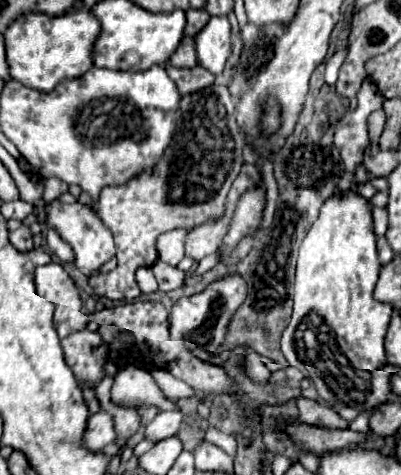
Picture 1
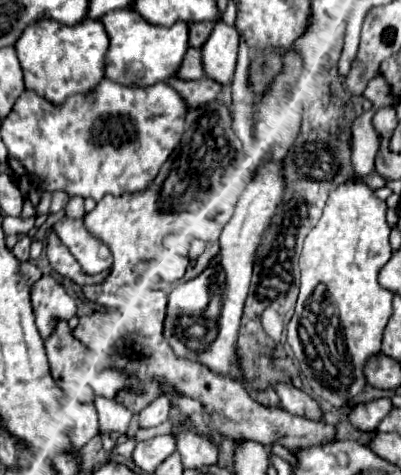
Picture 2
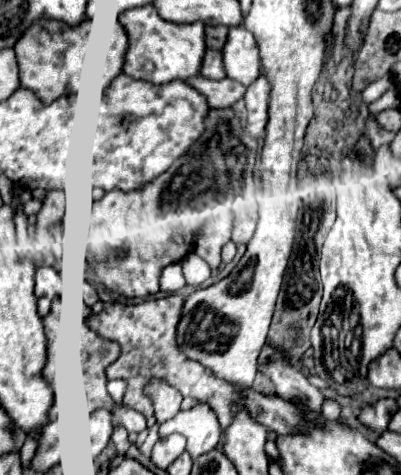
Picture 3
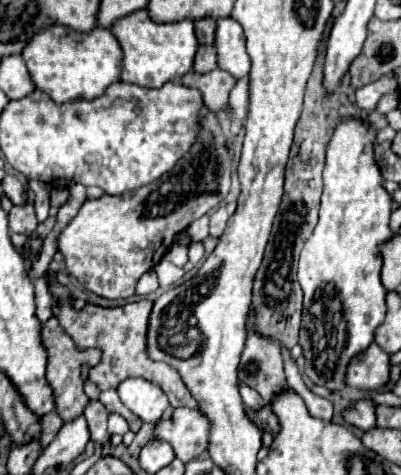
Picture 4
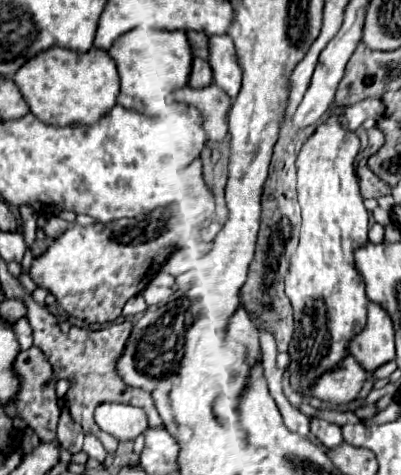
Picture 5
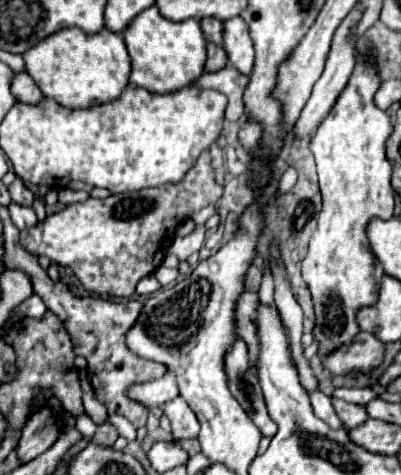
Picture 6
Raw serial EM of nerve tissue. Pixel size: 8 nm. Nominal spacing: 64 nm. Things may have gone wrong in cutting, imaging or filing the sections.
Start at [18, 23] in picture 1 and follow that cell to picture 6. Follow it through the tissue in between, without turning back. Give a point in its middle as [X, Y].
[81, 71]

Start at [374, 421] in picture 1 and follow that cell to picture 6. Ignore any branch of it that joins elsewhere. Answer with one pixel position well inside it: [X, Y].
[353, 416]

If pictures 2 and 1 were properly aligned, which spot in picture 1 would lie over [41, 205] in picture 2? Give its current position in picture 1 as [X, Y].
[39, 190]

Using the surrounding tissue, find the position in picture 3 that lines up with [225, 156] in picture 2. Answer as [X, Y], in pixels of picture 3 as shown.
[244, 152]

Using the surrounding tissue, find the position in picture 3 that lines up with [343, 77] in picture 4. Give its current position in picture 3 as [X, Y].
[349, 74]

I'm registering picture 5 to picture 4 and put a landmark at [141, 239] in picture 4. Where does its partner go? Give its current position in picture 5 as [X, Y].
[131, 263]

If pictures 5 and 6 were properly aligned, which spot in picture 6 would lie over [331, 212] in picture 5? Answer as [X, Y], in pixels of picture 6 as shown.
[355, 197]

